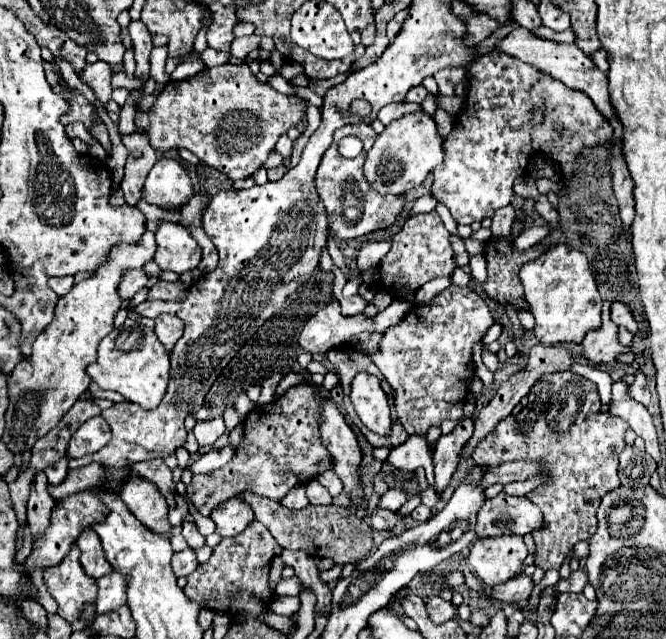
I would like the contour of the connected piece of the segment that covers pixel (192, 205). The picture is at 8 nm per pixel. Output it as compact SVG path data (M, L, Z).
M197 193L197 195L189 201L189 205L185 205L185 207L181 209L183 225L195 225L195 227L199 227L199 225L201 225L201 217L203 217L201 207L203 207L205 203L209 203L209 197L203 197L201 193Z

